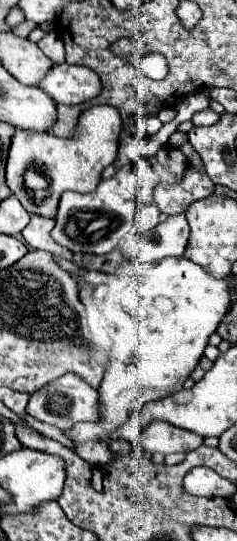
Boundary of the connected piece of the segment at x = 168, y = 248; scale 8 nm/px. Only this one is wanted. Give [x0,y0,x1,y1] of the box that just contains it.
[118,213,188,263]

